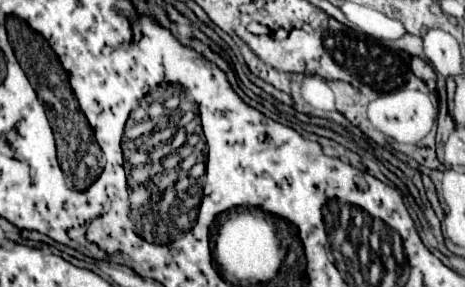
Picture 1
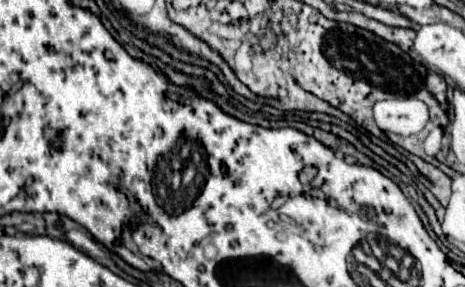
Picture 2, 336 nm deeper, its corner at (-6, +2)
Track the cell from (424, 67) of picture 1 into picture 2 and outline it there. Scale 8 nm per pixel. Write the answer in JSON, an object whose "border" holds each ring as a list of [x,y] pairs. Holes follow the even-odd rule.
{"border":[[[434,71],[428,73],[428,77],[426,77],[426,87],[428,87],[428,91],[430,91],[432,95],[446,93],[446,81],[444,81],[444,77],[438,75],[438,73],[434,73]]]}

